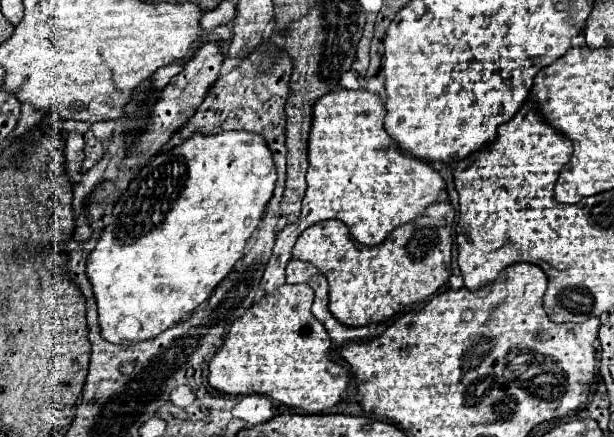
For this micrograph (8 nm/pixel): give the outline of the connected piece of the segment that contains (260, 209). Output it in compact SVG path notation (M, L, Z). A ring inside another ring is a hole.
M221 132L221 134L211 134L211 136L195 134L193 138L185 140L179 146L175 146L169 154L159 154L159 156L153 158L153 162L143 166L141 172L137 174L137 178L131 180L129 188L121 194L121 198L113 206L109 224L103 228L103 234L101 234L99 242L97 242L95 250L89 254L89 260L87 260L87 270L85 272L87 272L87 278L91 280L93 294L95 294L95 300L97 300L101 336L107 342L113 342L113 344L143 342L143 340L155 338L163 330L179 324L187 314L197 310L197 306L201 306L211 296L211 292L217 288L217 284L233 270L235 262L243 256L247 240L251 238L251 234L255 232L255 228L261 222L265 206L267 206L267 202L273 194L275 182L277 182L277 172L275 172L275 164L271 160L271 152L269 152L267 144L263 142L263 138L259 134L251 134L251 132Z

